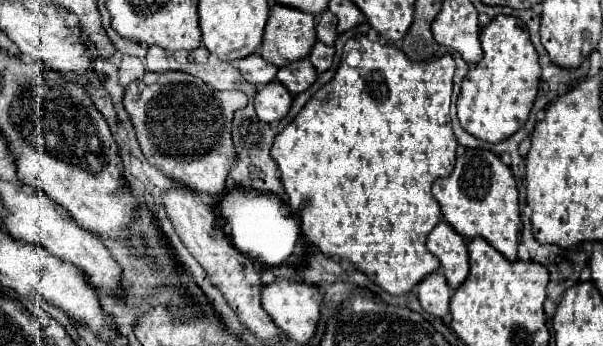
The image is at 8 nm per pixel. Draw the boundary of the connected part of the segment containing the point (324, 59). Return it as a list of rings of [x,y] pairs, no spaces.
[[[317,41],[309,53],[309,61],[315,65],[319,73],[323,73],[333,65],[333,57],[335,57],[335,49],[331,45],[323,45],[321,41]]]

